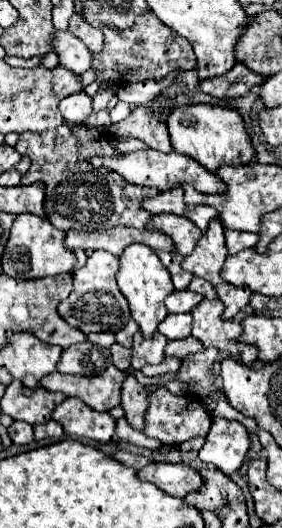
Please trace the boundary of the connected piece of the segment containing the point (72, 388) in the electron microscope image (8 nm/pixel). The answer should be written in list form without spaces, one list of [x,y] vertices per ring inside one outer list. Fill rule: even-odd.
[[[109,366],[99,376],[67,376],[51,372],[43,376],[39,386],[51,392],[63,392],[65,396],[75,396],[97,412],[107,412],[121,403],[124,377],[124,372],[115,366]]]

